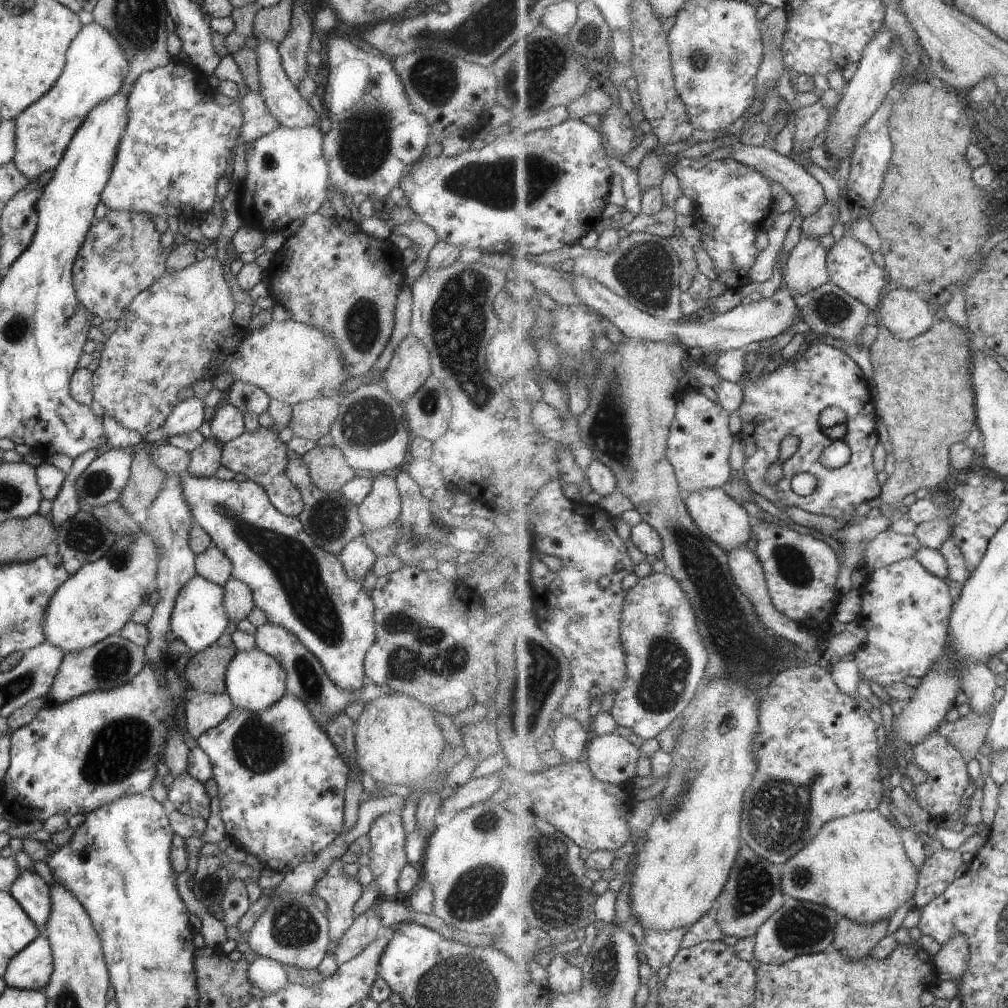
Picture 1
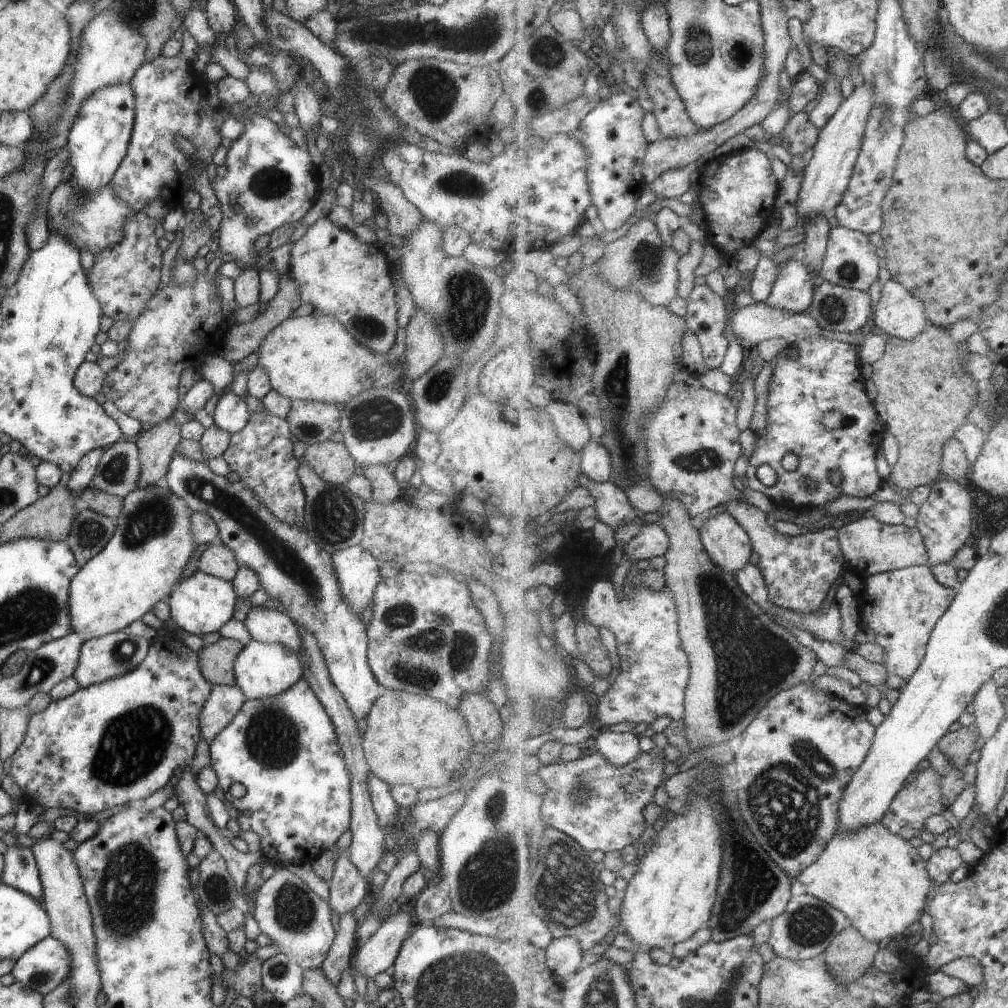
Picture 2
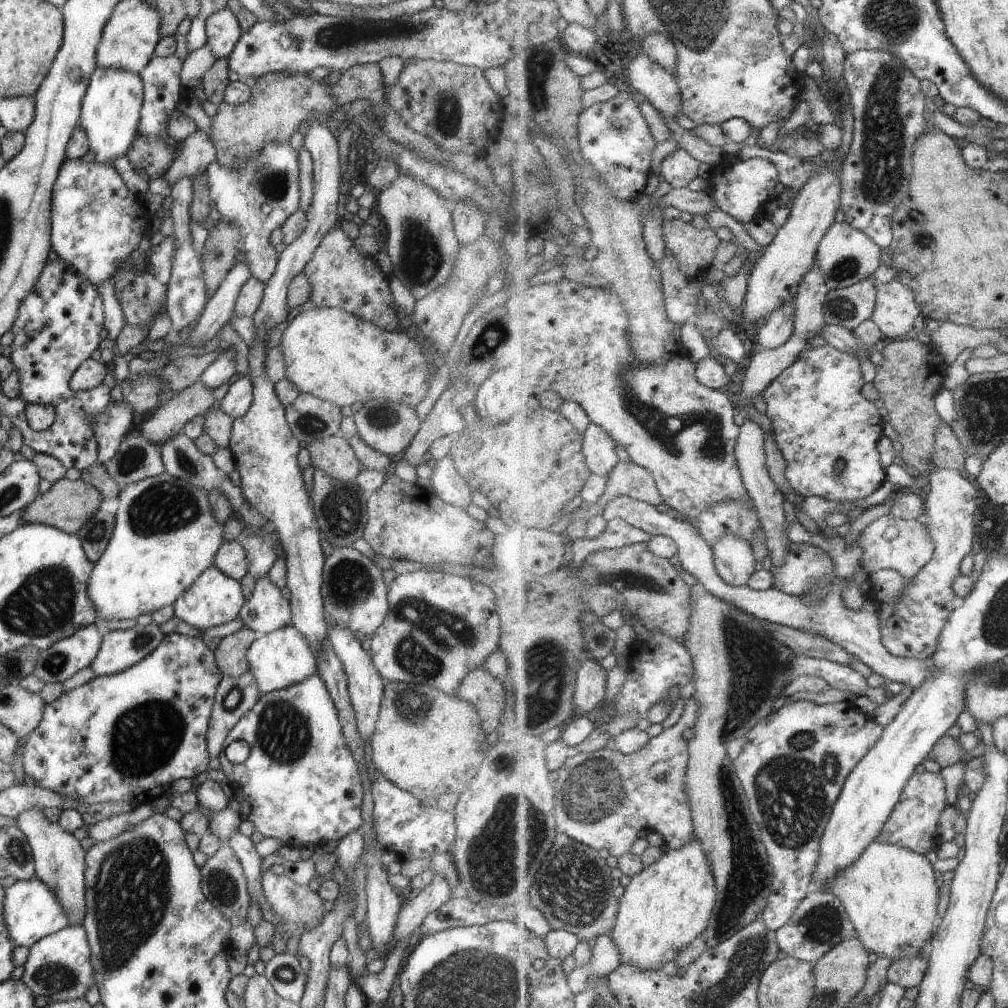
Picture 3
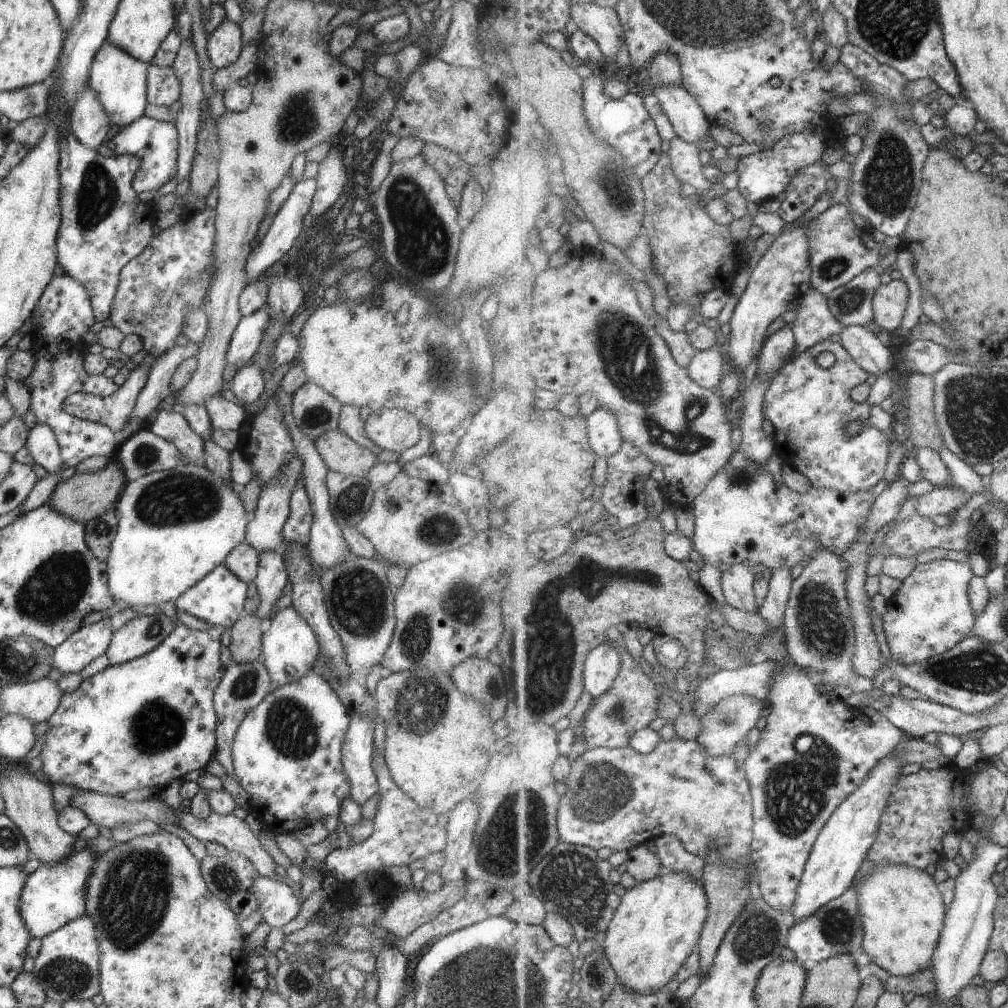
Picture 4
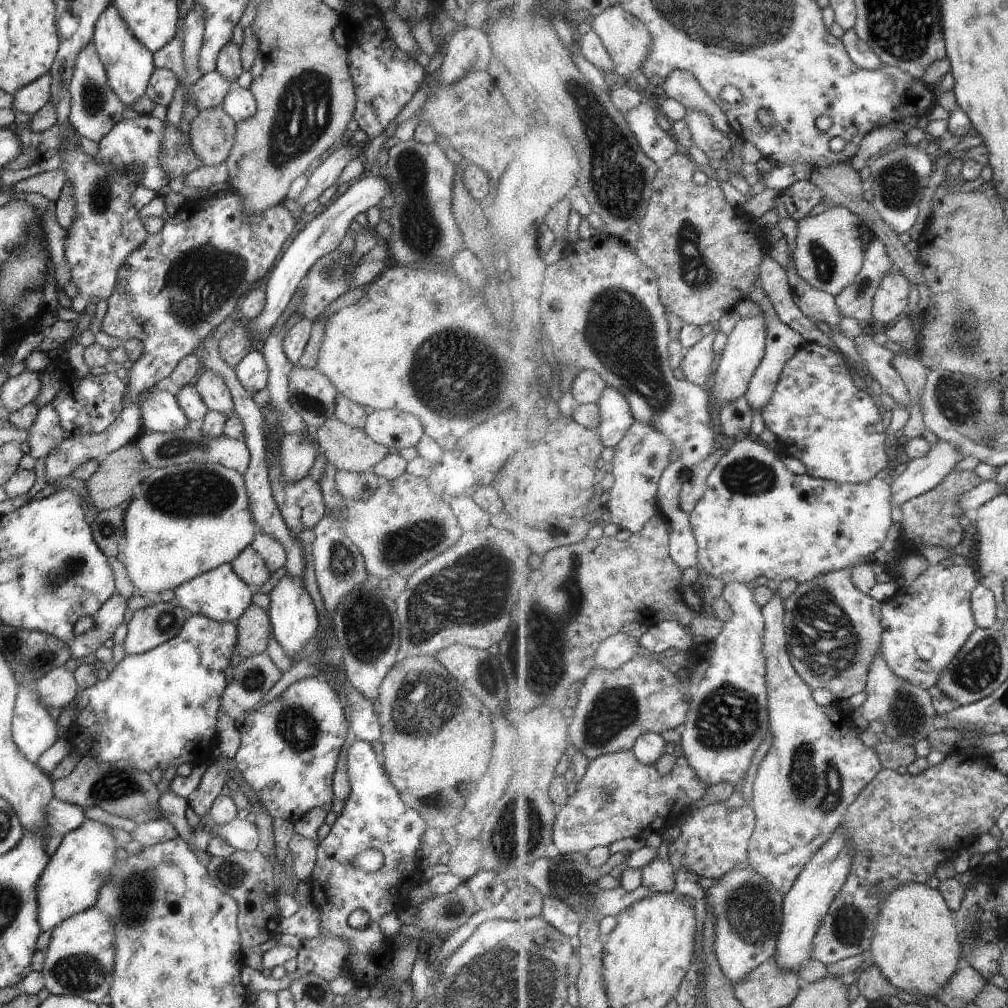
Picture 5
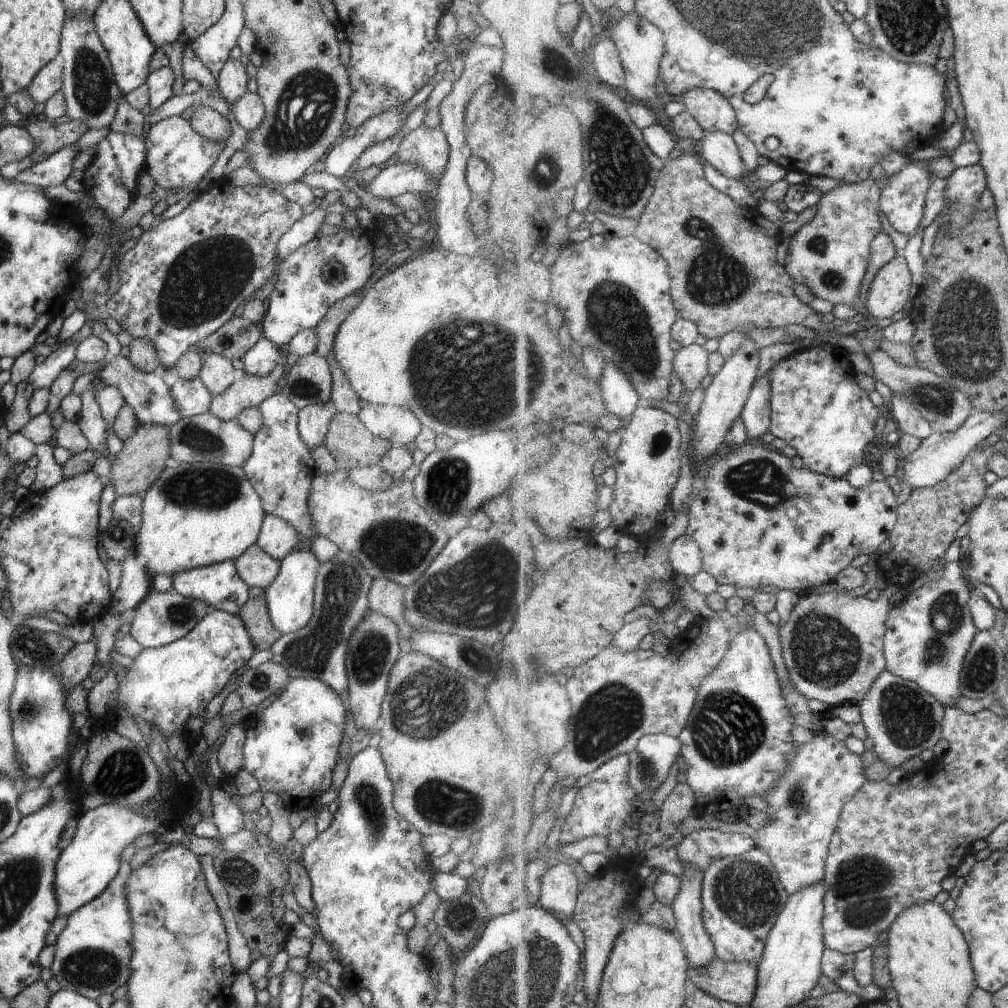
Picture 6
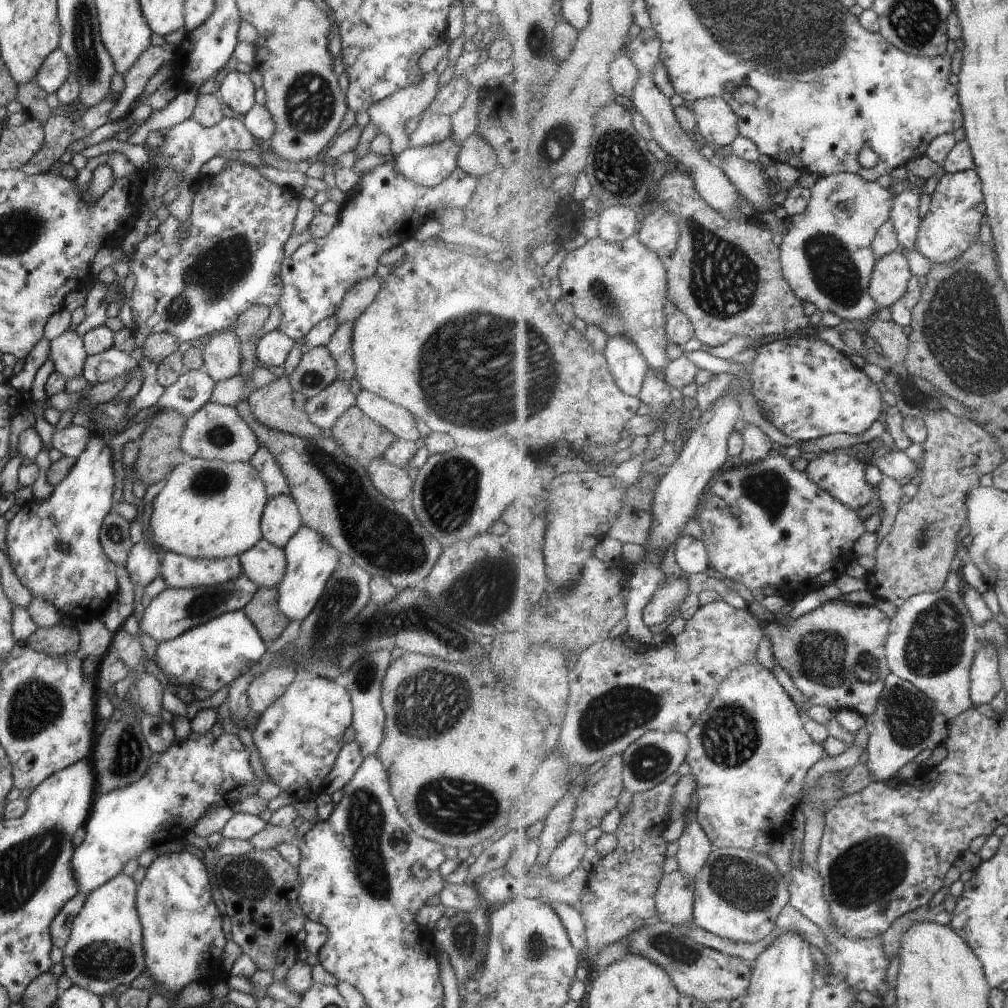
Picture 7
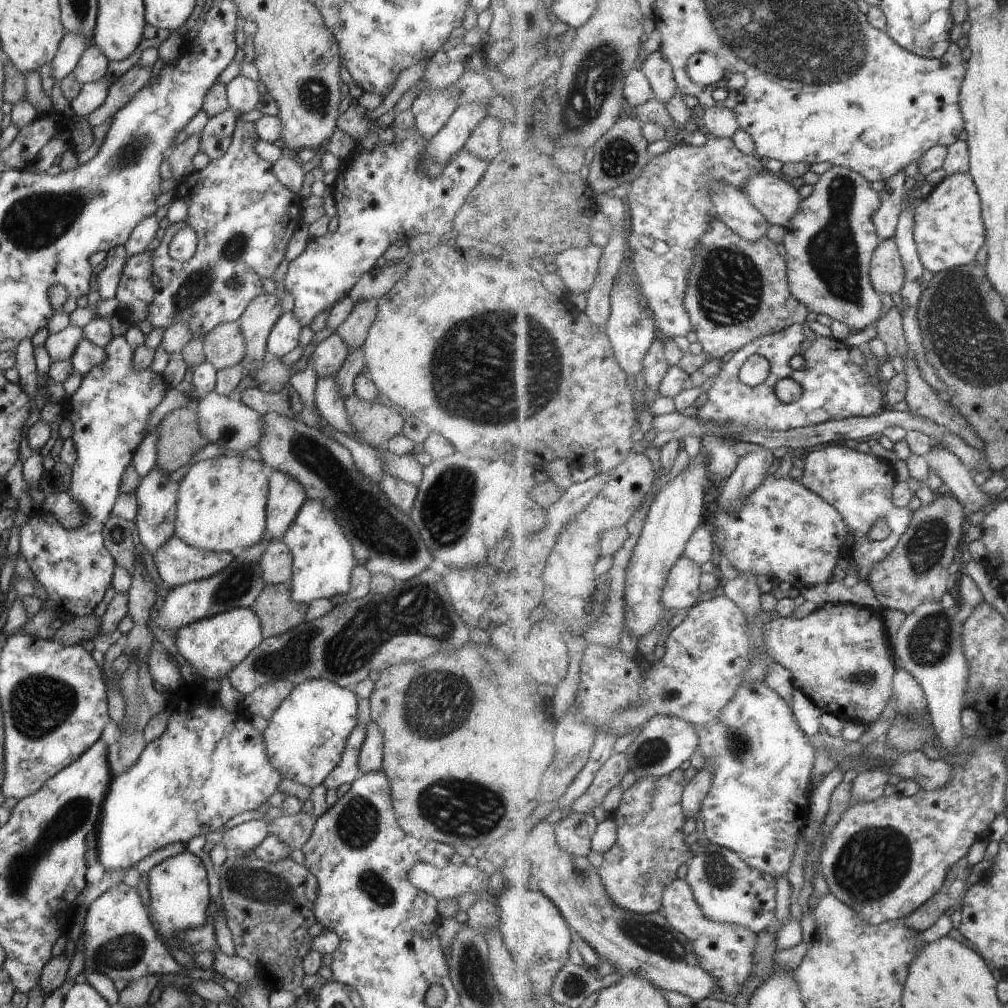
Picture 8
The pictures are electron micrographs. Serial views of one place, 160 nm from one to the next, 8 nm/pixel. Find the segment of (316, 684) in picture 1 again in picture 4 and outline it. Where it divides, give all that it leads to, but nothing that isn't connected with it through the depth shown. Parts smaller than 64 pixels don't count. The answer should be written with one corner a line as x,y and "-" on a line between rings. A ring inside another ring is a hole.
265,550
258,554
258,564
254,594
258,596
258,606
253,614
257,620
269,619
273,616
273,606
282,596
283,587
287,582
287,570
283,565
282,556
273,550

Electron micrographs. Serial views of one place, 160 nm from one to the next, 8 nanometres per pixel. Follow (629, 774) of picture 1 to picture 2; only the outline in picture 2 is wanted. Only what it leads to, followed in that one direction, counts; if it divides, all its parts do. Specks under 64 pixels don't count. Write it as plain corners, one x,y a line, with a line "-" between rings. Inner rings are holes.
603,732
596,738
596,747
616,767
632,763
639,754
639,738
630,732

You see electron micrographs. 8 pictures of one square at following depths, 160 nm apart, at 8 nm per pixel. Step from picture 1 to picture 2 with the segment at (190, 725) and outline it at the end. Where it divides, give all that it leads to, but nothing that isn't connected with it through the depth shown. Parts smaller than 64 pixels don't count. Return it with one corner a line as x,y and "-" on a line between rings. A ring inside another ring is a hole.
235,684
213,685
199,711
200,737
209,744
231,722
245,699
243,692

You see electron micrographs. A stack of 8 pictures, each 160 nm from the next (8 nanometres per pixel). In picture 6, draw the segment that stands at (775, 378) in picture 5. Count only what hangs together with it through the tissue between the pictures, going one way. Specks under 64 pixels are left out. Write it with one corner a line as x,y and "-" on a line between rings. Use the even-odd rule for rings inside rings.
768,374
758,379
743,409
741,419
747,427
749,440
761,442
761,436
770,432
771,418
770,378

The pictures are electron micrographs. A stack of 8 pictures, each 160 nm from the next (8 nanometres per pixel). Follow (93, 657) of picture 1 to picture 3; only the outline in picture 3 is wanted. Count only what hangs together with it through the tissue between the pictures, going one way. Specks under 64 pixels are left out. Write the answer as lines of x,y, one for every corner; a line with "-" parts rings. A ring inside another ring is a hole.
152,621
147,626
136,625
129,630
113,629
101,636
99,650
91,660
94,677
115,674
140,662
161,642
164,635

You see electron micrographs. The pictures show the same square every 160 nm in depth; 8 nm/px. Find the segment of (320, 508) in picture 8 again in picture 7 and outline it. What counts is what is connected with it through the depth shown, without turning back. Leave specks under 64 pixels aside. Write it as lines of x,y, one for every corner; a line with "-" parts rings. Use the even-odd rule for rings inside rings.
305,525
299,526
295,535
283,546
285,571
283,578
275,586
275,598
279,614
289,621
302,620
313,609
315,602
323,592
327,576
339,565
339,554
333,546
329,546
322,538
322,534
315,534
315,530

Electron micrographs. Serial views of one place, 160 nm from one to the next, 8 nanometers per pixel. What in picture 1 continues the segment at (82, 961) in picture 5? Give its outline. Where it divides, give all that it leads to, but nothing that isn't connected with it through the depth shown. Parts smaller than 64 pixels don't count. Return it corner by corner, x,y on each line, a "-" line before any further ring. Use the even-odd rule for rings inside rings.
39,934
11,957
1,977
7,987
42,990
51,973
52,950
46,936

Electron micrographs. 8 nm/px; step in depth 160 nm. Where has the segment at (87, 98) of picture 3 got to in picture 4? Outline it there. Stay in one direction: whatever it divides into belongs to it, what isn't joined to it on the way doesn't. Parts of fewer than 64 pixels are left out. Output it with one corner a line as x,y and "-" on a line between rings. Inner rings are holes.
105,40
99,50
93,56
91,68
88,76
88,85
95,100
103,108
103,112
109,118
109,128
117,126
119,130
125,130
133,120
137,120
144,114
146,106
146,69
148,64
143,64
117,46
109,46

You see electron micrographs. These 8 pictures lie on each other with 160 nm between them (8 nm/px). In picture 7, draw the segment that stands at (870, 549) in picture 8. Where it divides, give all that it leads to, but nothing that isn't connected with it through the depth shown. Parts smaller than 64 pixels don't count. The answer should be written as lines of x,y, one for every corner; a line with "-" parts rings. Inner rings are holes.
836,450
821,453
813,458
805,470
814,482
817,482
823,490
827,490
835,498
841,500
845,506
853,508
853,510
870,511
879,508
879,499
877,487
871,486
865,478
867,465
859,460
855,460
853,456
849,456
847,452

